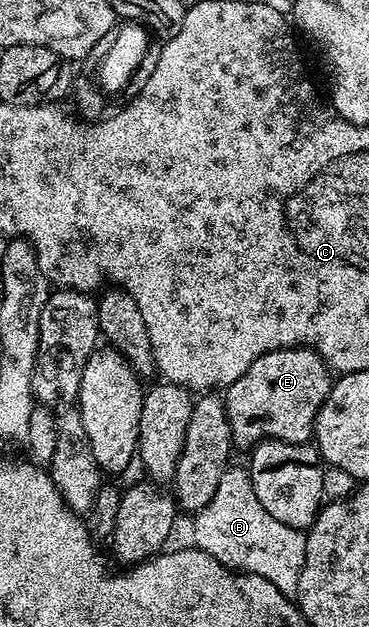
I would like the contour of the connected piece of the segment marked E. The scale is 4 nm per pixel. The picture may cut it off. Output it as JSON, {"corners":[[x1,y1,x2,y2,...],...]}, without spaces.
{"corners":[[284,347,278,351,263,353,249,366,247,373,239,377,239,381,224,388,223,398,233,438,232,446,252,449,258,443,264,443,266,439,278,439,284,443,310,442,313,439,313,426,317,414,323,401,327,401,327,393,332,389,334,382,329,366,322,361,317,351,312,351,309,347]]}

